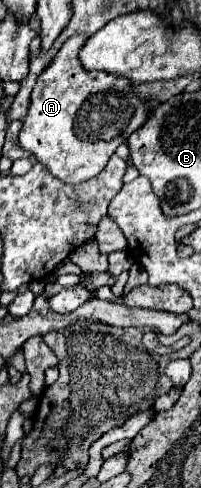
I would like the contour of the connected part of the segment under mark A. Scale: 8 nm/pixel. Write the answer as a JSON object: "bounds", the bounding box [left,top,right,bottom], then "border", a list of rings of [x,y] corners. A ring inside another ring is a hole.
{"bounds":[19,36,149,184],"border":[[[71,36],[57,52],[51,66],[39,76],[27,118],[19,134],[23,150],[31,152],[55,178],[65,184],[79,184],[97,176],[109,156],[149,118],[145,100],[137,98],[131,82],[107,72],[87,72],[81,68],[79,50],[87,36]],[[141,108],[139,118],[135,112]],[[135,118],[135,120],[133,120]]]}

